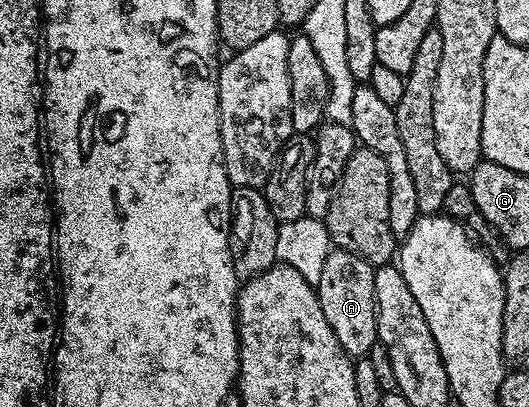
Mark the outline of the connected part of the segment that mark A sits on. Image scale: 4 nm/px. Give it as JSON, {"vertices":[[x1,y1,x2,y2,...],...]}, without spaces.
{"vertices":[[333,249,328,252,322,265,322,273,315,280,316,296,320,302,326,321,330,321,330,329,334,329,334,337,338,337,338,345,350,357,364,357,375,343,376,333,376,290,374,277,376,272,372,264,349,251]]}

